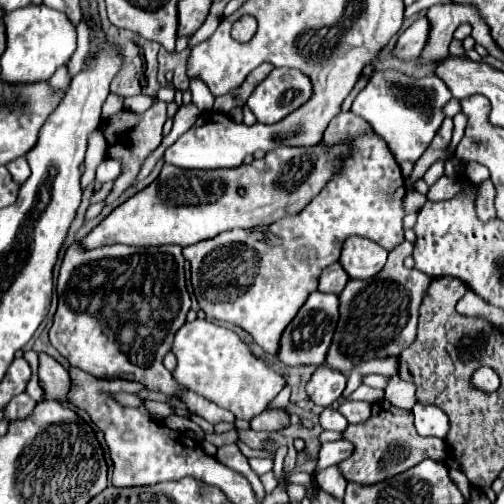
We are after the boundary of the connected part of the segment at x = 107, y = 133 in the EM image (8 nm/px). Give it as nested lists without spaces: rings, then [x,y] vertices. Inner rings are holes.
[[[156,101],[156,103],[154,103],[146,113],[142,113],[142,115],[136,115],[136,113],[124,109],[124,111],[120,111],[118,115],[106,119],[106,121],[100,125],[100,131],[102,131],[102,135],[104,135],[106,141],[108,141],[108,153],[106,153],[106,155],[112,157],[112,159],[118,159],[118,161],[122,163],[122,169],[124,169],[122,175],[116,179],[114,189],[110,191],[110,195],[106,197],[106,201],[114,201],[116,197],[120,197],[120,193],[130,187],[132,179],[138,177],[140,167],[142,167],[142,163],[146,161],[146,157],[160,145],[164,121],[166,121],[166,103],[164,103],[164,101]]]

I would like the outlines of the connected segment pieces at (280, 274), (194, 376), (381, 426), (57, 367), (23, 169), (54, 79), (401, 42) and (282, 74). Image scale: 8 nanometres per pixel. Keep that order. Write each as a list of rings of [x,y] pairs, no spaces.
[[[340,113],[330,121],[324,133],[326,145],[334,145],[344,139],[352,147],[344,157],[344,165],[338,173],[332,175],[328,185],[320,191],[318,197],[312,199],[310,205],[304,207],[302,213],[298,213],[296,217],[284,217],[280,223],[270,227],[260,227],[252,231],[226,231],[208,241],[200,241],[192,247],[182,249],[184,259],[192,265],[192,287],[202,311],[216,321],[228,321],[242,327],[270,355],[276,355],[280,351],[280,337],[284,329],[296,317],[308,295],[318,289],[318,277],[322,269],[340,259],[340,249],[346,237],[362,235],[376,241],[388,251],[404,241],[402,219],[406,213],[402,203],[406,195],[406,185],[400,173],[400,165],[392,157],[392,151],[388,149],[386,141],[378,137],[374,129],[354,113]]]
[[[206,319],[186,323],[176,333],[172,353],[178,357],[174,377],[208,401],[214,401],[222,409],[232,411],[236,419],[250,421],[262,413],[286,385],[284,377],[270,369],[264,359],[252,355],[250,347],[234,331]]]
[[[386,399],[376,403],[376,411],[374,411],[374,403],[372,403],[372,415],[368,421],[348,425],[348,429],[344,431],[344,439],[352,441],[356,447],[354,447],[354,453],[346,461],[342,461],[338,467],[348,481],[356,481],[362,485],[380,483],[388,477],[394,477],[394,475],[418,465],[424,459],[442,461],[448,457],[446,443],[442,439],[418,435],[414,421],[412,421],[412,411],[398,409]]]
[[[42,353],[38,375],[40,375],[40,387],[44,389],[44,399],[56,399],[56,401],[66,399],[66,393],[70,389],[70,375],[58,361]]]
[[[20,157],[20,159],[12,161],[12,163],[8,163],[6,167],[8,167],[8,171],[10,171],[12,179],[14,179],[18,185],[22,185],[22,183],[28,179],[30,169],[28,169],[28,163],[26,163],[26,159],[24,159],[24,157]]]
[[[62,65],[62,67],[58,67],[56,73],[50,77],[50,85],[52,85],[54,89],[68,89],[70,79],[72,79],[72,77],[70,77],[70,73],[68,73],[68,67]]]
[[[420,17],[418,21],[414,21],[398,39],[396,51],[394,55],[398,55],[400,59],[418,59],[422,49],[428,43],[428,35],[430,35],[430,23],[426,17]]]
[[[272,69],[272,73],[252,91],[246,105],[258,123],[278,123],[312,97],[312,85],[298,69]]]

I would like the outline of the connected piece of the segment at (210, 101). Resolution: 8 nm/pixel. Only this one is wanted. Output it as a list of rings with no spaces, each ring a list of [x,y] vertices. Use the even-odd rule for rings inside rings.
[[[200,79],[191,80],[189,89],[192,94],[192,103],[194,103],[200,111],[212,110],[215,98],[203,81]]]

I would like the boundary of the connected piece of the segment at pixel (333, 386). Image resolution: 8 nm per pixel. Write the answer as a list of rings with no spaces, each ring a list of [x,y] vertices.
[[[322,365],[312,375],[306,391],[308,391],[308,397],[316,405],[328,407],[328,405],[332,405],[334,401],[340,399],[344,387],[346,387],[346,375],[332,369],[332,367],[328,367],[328,365]]]

